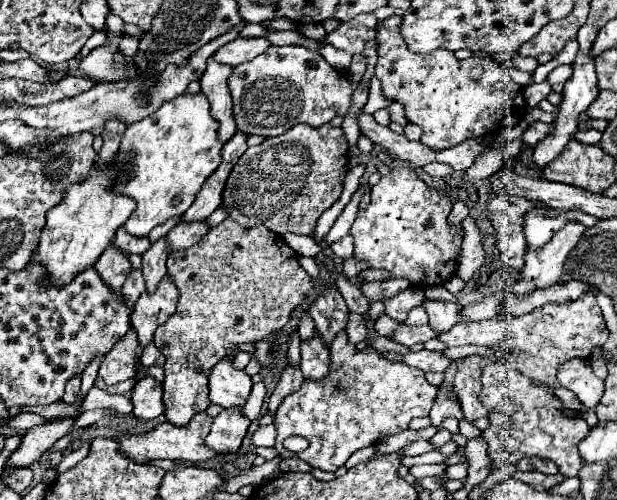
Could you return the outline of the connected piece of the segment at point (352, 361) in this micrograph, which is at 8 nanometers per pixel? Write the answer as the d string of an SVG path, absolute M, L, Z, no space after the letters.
M339 332L335 340L329 344L329 360L331 360L331 374L323 380L309 380L305 378L301 388L293 394L289 394L283 404L279 406L275 414L275 428L277 428L277 440L275 440L275 450L279 452L281 458L291 458L293 452L285 450L283 440L291 434L303 436L309 442L309 448L295 454L297 458L305 460L309 466L325 470L325 472L335 472L339 466L343 466L349 456L365 446L377 444L379 440L399 434L407 430L409 422L417 416L429 416L429 410L433 408L437 388L431 386L425 380L425 374L419 372L417 368L409 368L403 362L389 362L385 360L377 350L357 350L355 344L349 344L347 332Z

